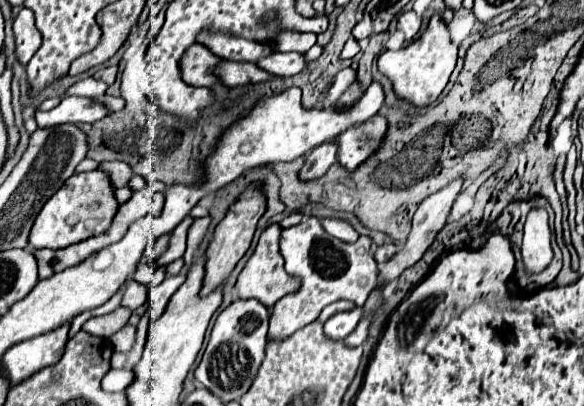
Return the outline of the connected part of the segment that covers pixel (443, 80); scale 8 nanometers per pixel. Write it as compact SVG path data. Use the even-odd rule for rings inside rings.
M433 16L427 30L417 40L413 40L409 46L401 50L385 50L379 56L377 66L379 66L379 72L391 80L393 92L399 100L409 102L415 108L425 108L433 104L443 92L443 88L447 86L449 76L455 68L455 60L457 60L457 46L451 42L449 30L443 24L441 16ZM417 66L419 66L419 72L417 72ZM423 66L427 68L425 72L423 72Z

